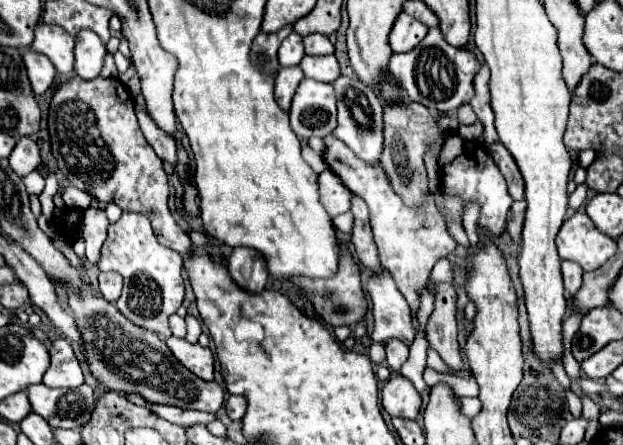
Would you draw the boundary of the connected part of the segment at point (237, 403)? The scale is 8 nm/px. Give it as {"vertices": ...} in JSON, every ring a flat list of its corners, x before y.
{"vertices":[[230,396,228,402,226,402,226,412,230,416,230,420,240,420,246,412,246,398,242,396]]}

